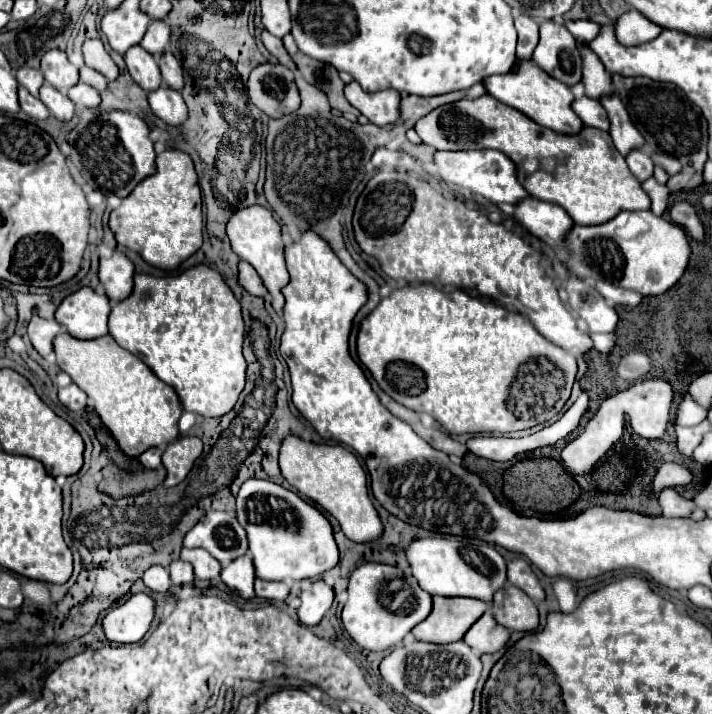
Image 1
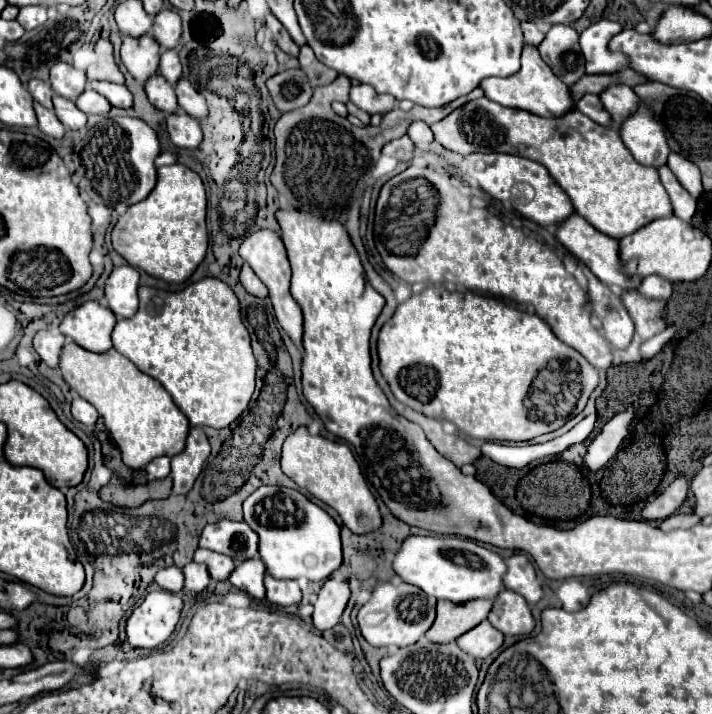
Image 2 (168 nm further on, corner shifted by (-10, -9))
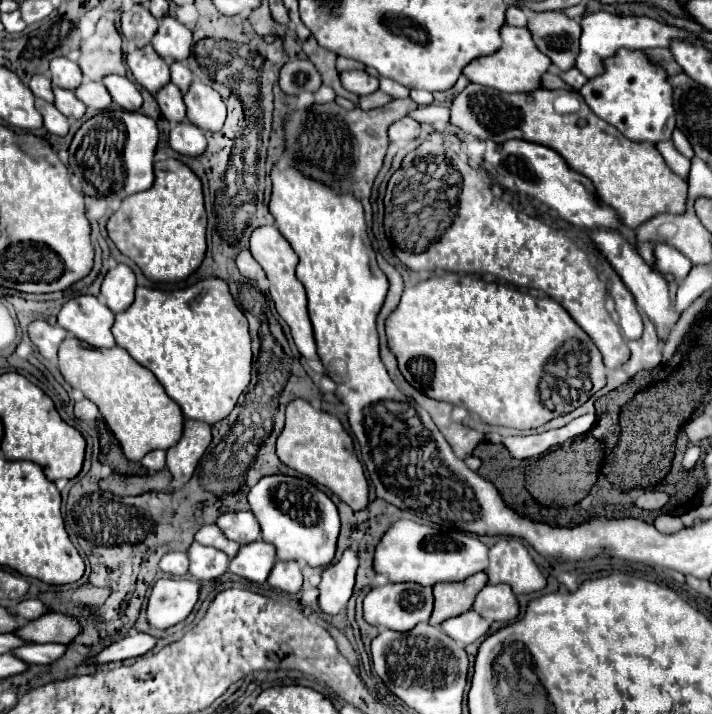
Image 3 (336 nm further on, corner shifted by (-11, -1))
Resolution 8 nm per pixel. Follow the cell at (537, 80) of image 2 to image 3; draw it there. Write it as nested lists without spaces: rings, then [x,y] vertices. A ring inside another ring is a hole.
[[[506,24],[502,28],[502,48],[492,56],[484,56],[484,58],[470,62],[464,68],[464,76],[468,76],[470,82],[476,82],[476,84],[482,84],[488,88],[496,88],[496,90],[508,92],[508,94],[534,92],[534,90],[542,88],[542,74],[546,74],[550,66],[552,66],[552,60],[548,60],[548,56],[544,56],[536,48],[528,28],[514,28],[514,26]]]

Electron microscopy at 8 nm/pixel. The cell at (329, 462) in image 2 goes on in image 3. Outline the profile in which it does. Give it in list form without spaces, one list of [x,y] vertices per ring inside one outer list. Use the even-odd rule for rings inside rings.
[[[306,400],[290,402],[286,408],[286,426],[278,436],[276,452],[288,468],[330,488],[352,510],[364,510],[368,506],[370,486],[364,468],[356,458],[350,434],[334,416],[314,410]]]

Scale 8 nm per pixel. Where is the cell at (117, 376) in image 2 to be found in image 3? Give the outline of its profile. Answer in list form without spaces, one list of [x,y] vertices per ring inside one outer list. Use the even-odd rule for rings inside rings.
[[[70,336],[60,344],[58,360],[64,380],[72,388],[82,390],[82,394],[100,408],[100,414],[118,438],[128,460],[138,462],[150,450],[168,450],[178,444],[184,424],[180,406],[166,394],[158,378],[148,368],[138,364],[124,348],[90,348]]]

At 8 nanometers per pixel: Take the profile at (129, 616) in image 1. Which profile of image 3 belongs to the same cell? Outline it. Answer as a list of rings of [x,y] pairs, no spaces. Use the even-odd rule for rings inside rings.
[[[162,578],[148,598],[146,620],[152,628],[166,630],[182,622],[198,600],[198,584],[188,578]]]

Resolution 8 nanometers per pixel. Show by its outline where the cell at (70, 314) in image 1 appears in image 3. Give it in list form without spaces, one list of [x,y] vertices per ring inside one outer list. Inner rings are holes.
[[[96,296],[70,298],[58,314],[58,326],[94,348],[112,348],[116,344],[110,332],[112,322],[114,312]]]

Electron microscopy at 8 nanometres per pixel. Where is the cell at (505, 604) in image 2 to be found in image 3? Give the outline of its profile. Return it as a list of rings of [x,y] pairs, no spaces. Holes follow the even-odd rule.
[[[488,584],[476,596],[474,610],[490,620],[490,622],[504,622],[510,624],[520,616],[520,604],[512,588],[508,584]]]

